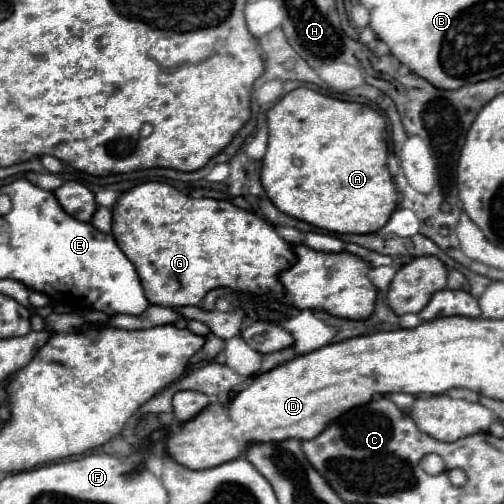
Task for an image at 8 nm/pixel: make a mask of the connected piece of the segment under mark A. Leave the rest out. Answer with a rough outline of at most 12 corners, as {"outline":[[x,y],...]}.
{"outline":[[300,87],[268,111],[262,185],[332,233],[386,225],[376,109]]}

